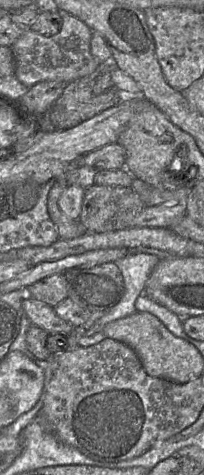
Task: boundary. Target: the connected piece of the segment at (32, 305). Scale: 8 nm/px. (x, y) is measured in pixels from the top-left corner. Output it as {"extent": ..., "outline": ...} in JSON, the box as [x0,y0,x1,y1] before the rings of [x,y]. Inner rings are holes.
{"extent":[22,297,73,337],"outline":[[[26,297],[22,306],[31,324],[44,329],[48,334],[60,333],[67,337],[73,331],[73,326],[61,319],[54,308],[47,304]]]}

